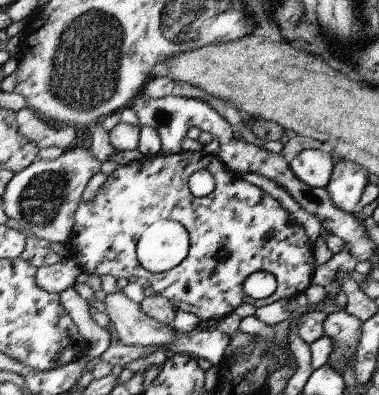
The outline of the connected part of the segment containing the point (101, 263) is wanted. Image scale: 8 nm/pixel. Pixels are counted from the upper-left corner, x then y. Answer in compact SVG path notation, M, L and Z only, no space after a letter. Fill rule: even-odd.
M203 149L200 151L181 151L178 154L171 156L145 156L139 162L127 164L127 166L118 167L114 172L109 174L107 180L99 188L96 196L89 200L84 199L79 202L75 216L73 216L73 229L71 237L68 239L68 248L70 250L69 258L75 260L77 266L80 267L80 272L86 275L93 275L101 278L101 276L113 276L119 278L137 278L141 283L149 281L153 285L153 290L157 295L163 296L171 300L176 311L183 311L195 314L201 321L217 319L221 320L232 314L238 306L243 303L250 303L257 310L267 310L268 307L277 300L296 297L299 293L305 290L312 284L314 272L317 265L315 264L315 253L313 243L307 238L307 232L303 226L293 224L289 220L287 210L284 210L267 192L261 190L256 185L250 184L244 180L239 174L228 170L217 154L207 154ZM197 170L209 170L215 176L215 190L205 197L195 197L189 190L189 178L197 172ZM259 271L269 272L276 279L277 290L265 299L253 299L247 296L243 291L243 284L251 274Z

